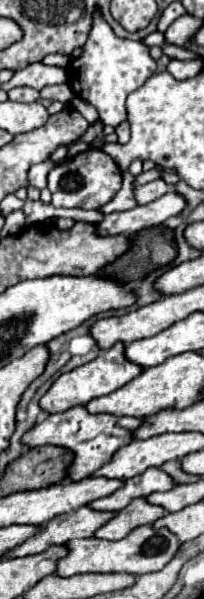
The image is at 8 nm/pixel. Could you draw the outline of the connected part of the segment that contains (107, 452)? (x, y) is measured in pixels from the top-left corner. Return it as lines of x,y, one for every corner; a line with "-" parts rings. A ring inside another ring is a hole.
74,406
58,414
48,414
46,420
38,422
26,436
22,438
24,444
30,448
34,446
44,446
44,444
54,444
54,446
66,446
74,452
74,464
70,466
70,480
78,482
82,478
92,476
100,466
112,460
112,456
132,442
134,432
140,428
144,420
132,418
132,416
112,416
112,414
90,414
86,406

